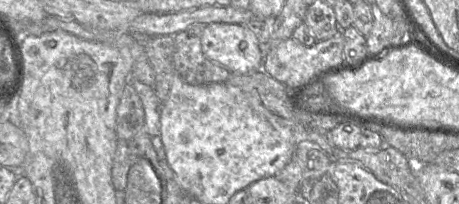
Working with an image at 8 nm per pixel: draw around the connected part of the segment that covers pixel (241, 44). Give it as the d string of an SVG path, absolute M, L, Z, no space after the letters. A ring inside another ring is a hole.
M210 23L201 36L204 55L231 73L247 74L262 69L264 47L240 24Z

